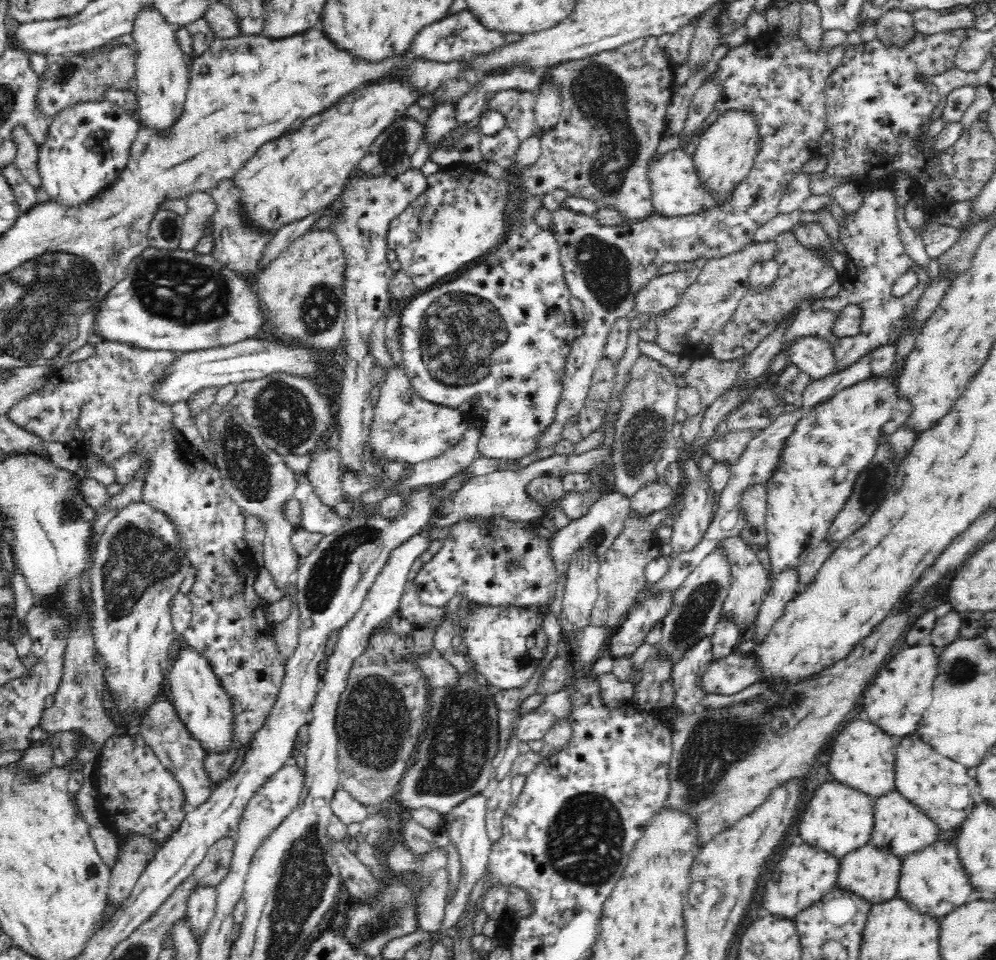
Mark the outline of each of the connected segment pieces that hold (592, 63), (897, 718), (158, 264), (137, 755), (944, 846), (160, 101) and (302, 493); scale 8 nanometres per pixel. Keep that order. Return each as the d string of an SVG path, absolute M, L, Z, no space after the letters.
M640 38L614 50L559 63L544 74L544 79L551 78L561 86L563 108L552 130L538 136L541 147L539 159L520 173L521 184L529 194L544 195L556 188L564 188L574 196L596 203L597 208L620 213L626 223L654 214L648 162L656 154L656 148L667 129L666 108L672 97L675 69L657 39Z
M916 644L902 650L900 654L894 656L886 664L884 670L880 670L878 678L872 682L868 688L868 694L864 694L864 712L872 722L896 739L901 739L909 734L914 733L924 711L931 705L933 699L934 681L939 665L940 650L933 644L920 646Z
M142 250L126 269L125 276L115 283L98 304L94 324L94 340L120 342L138 349L175 351L177 354L228 346L246 338L261 338L264 315L253 284L237 271L230 270L213 254L200 255L193 250Z
M120 733L114 735L113 737L108 738L108 740L100 747L101 754L99 756L99 761L97 762L94 776L98 791L97 796L97 811L100 814L100 818L102 822L106 824L106 826L114 833L114 828L119 828L119 834L128 834L128 830L131 830L133 834L147 834L150 838L155 838L155 840L160 840L160 843L164 844L169 839L169 836L178 826L180 826L180 822L184 816L186 816L186 812L188 811L188 807L184 802L185 793L181 788L180 783L174 778L174 775L170 770L167 769L160 762L160 759L156 756L156 753L153 751L153 748L143 739L142 735L134 735L133 737L128 737L128 735L122 735Z
M934 842L925 850L904 857L901 866L898 896L935 919L941 920L957 907L967 904L977 894L960 861L955 844Z
M150 7L143 8L136 17L132 37L137 46L135 62L136 86L138 97L140 123L166 137L171 133L173 124L182 114L187 97L189 84L189 63L182 52L177 37L176 28L164 21L164 17Z
M299 473L297 476L294 497L302 504L301 527L308 532L320 532L326 535L336 532L342 526L342 519L335 515L332 508L320 501L305 473Z

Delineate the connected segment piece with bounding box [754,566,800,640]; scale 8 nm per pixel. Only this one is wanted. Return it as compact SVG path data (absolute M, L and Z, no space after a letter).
M788 566L782 572L770 573L770 588L764 597L755 620L755 638L764 640L772 624L784 614L786 602L799 593L798 566Z

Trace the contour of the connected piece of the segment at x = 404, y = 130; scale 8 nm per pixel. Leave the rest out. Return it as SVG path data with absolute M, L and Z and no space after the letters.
M400 116L374 139L357 167L368 175L390 176L413 169L410 158L418 150L422 137L422 125L418 121Z

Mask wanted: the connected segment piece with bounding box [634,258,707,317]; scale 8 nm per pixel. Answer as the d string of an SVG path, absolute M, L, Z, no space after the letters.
M698 258L685 263L678 272L651 278L634 296L634 308L645 314L650 313L652 317L662 316L676 306L680 294L696 280L706 263L706 258Z

